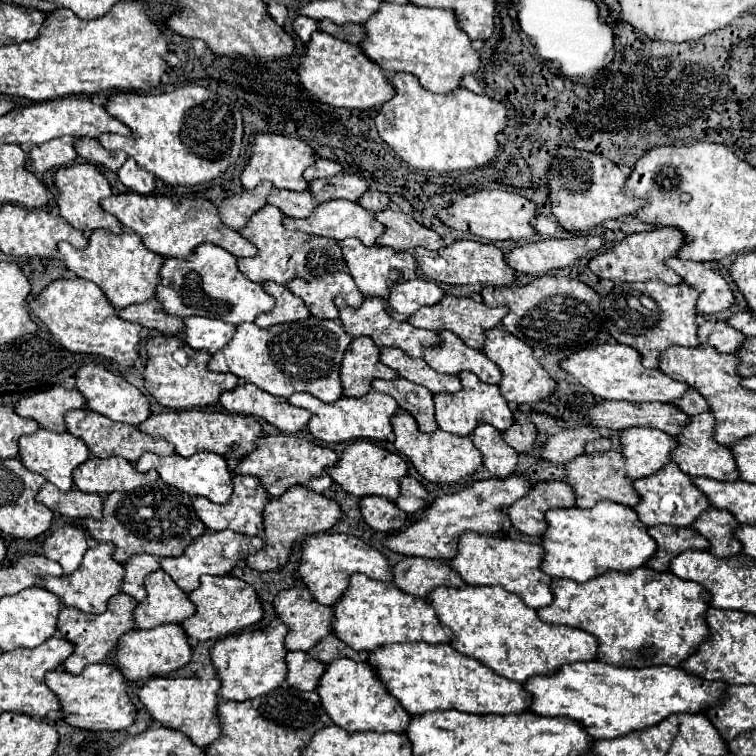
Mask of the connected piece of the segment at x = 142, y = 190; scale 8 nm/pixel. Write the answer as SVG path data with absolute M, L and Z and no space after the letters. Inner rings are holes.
M127 158L125 164L117 170L119 180L137 194L151 194L155 190L155 176L149 170L143 170L133 158Z

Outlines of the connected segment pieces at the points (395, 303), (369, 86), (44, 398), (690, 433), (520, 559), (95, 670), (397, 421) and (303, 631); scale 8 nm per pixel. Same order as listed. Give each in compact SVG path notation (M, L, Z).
M415 278L391 286L387 296L387 314L397 320L407 320L415 310L431 306L443 298L443 290L427 280Z
M315 32L307 44L307 52L297 68L299 82L311 96L311 100L333 106L333 108L349 108L349 110L369 110L373 106L381 106L391 100L393 90L387 86L387 76L375 62L371 62L357 44L339 42L329 34Z
M51 386L41 392L27 394L15 404L15 412L19 416L31 418L51 432L65 432L63 416L75 408L83 408L83 396L77 390L65 390L63 386Z
M701 412L701 414L689 416L681 434L675 436L677 446L671 452L671 460L681 468L681 472L685 472L691 478L707 476L713 480L739 480L737 470L735 470L735 460L729 452L729 448L719 446L713 440L713 426L715 426L715 418L711 412Z
M467 532L459 538L457 554L449 564L463 578L463 582L471 586L503 586L505 590L517 594L529 608L537 610L549 606L553 600L553 594L549 590L551 578L545 576L539 568L541 554L541 546L537 544Z
M89 664L77 676L53 670L45 674L45 684L59 698L63 720L69 726L81 730L123 730L135 722L135 706L125 694L123 674L111 664Z
M401 408L393 414L391 424L393 424L393 434L395 434L395 448L401 454L405 454L413 462L415 470L429 482L435 482L435 484L457 482L463 476L473 474L477 470L477 466L481 464L481 454L473 446L469 436L455 436L455 434L449 434L443 430L423 434L423 432L419 432L419 428L415 428L411 414L407 414Z
M293 586L281 590L273 598L277 618L289 628L285 648L309 650L319 638L331 634L331 608L319 606L305 586Z

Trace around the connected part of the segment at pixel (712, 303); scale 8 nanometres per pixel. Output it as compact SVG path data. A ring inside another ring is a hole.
M667 258L665 266L669 266L675 274L683 278L685 284L693 286L699 292L697 300L697 312L701 314L715 314L727 310L735 296L727 282L711 268L705 268L701 262L691 260L679 260L679 258Z

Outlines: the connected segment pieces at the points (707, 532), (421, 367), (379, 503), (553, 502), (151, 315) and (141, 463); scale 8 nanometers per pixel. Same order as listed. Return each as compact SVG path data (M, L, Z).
M711 508L711 510L703 512L691 524L691 528L709 540L711 554L715 554L719 558L741 554L741 544L733 538L733 530L737 528L733 514L729 514L725 510Z
M381 348L379 362L383 362L383 364L389 366L389 368L393 368L401 378L425 386L425 388L431 390L433 394L459 390L459 378L457 378L457 376L439 374L439 372L431 370L421 358L411 358L411 356L407 356L407 354L403 354L401 350Z
M363 496L359 508L365 524L379 532L397 532L407 520L407 514L383 496Z
M535 482L521 500L503 508L503 512L509 516L511 524L519 532L529 536L541 536L545 530L545 512L549 508L569 508L569 506L573 506L573 490L569 488L567 482Z
M147 300L141 304L131 304L127 308L121 308L117 310L117 316L127 322L141 324L143 328L159 330L161 334L167 334L167 336L177 336L179 330L183 330L181 318L163 314L163 308L155 300Z
M145 452L137 462L135 468L139 472L149 472L149 470L157 470L161 480L167 482L169 486L175 486L177 490L187 492L189 496L205 496L215 504L223 504L227 502L227 498L231 498L231 474L227 468L227 462L223 460L223 456L213 454L213 452L197 452L189 458L183 458L179 454L171 454L171 456L157 456L153 452Z

